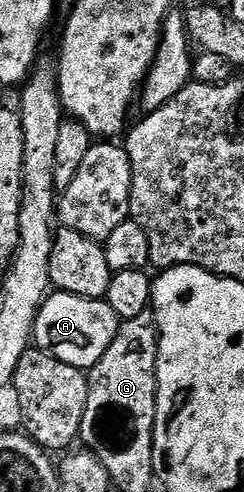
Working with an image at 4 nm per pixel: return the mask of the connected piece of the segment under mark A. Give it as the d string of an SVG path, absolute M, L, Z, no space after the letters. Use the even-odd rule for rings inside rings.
M59 292L49 293L36 317L34 342L39 349L48 351L66 364L87 371L100 362L110 348L121 319L105 299L78 297Z

